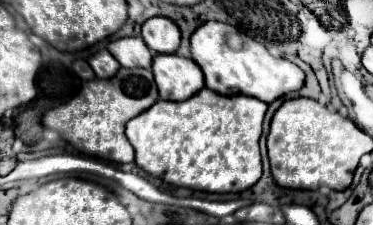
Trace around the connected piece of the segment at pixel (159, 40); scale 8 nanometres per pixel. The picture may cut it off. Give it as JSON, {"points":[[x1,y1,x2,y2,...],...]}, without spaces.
{"points":[[152,17,142,25,142,39,154,53,176,53,180,47,180,29,172,19]]}

